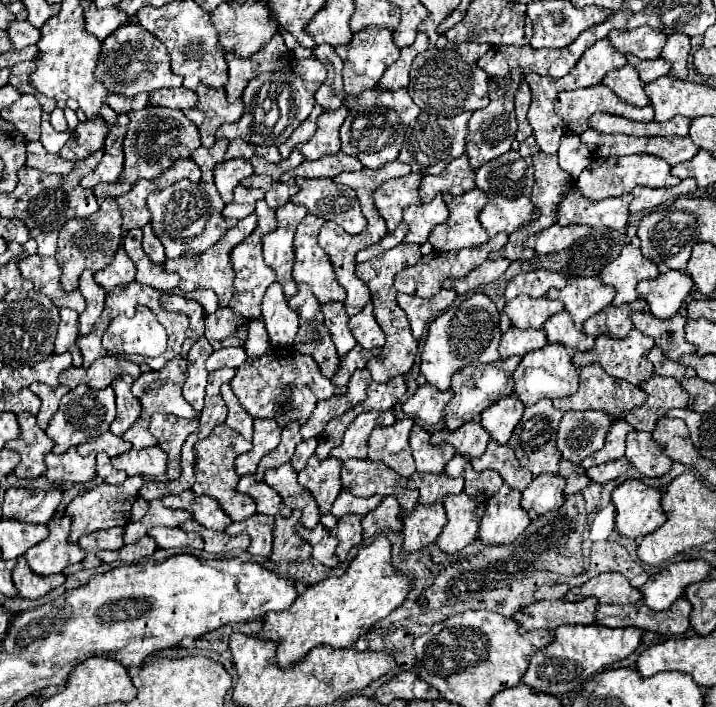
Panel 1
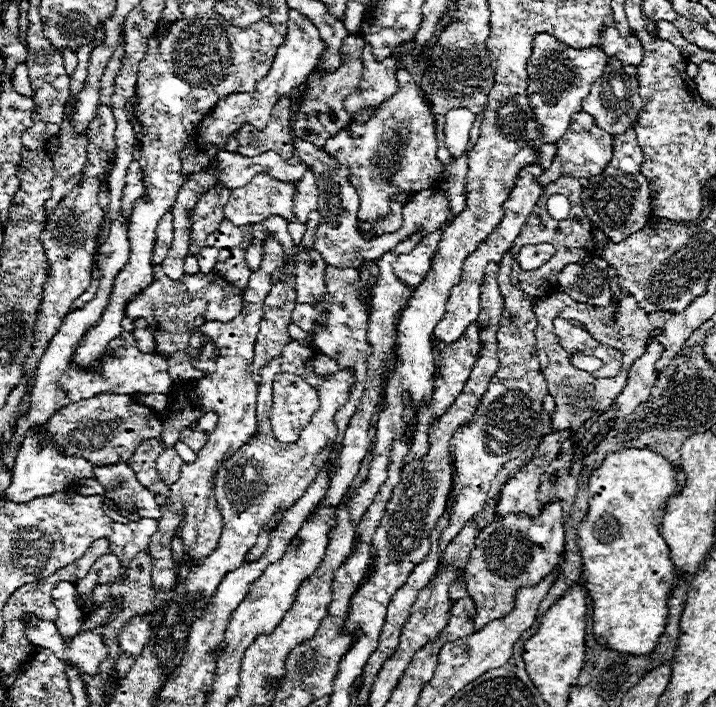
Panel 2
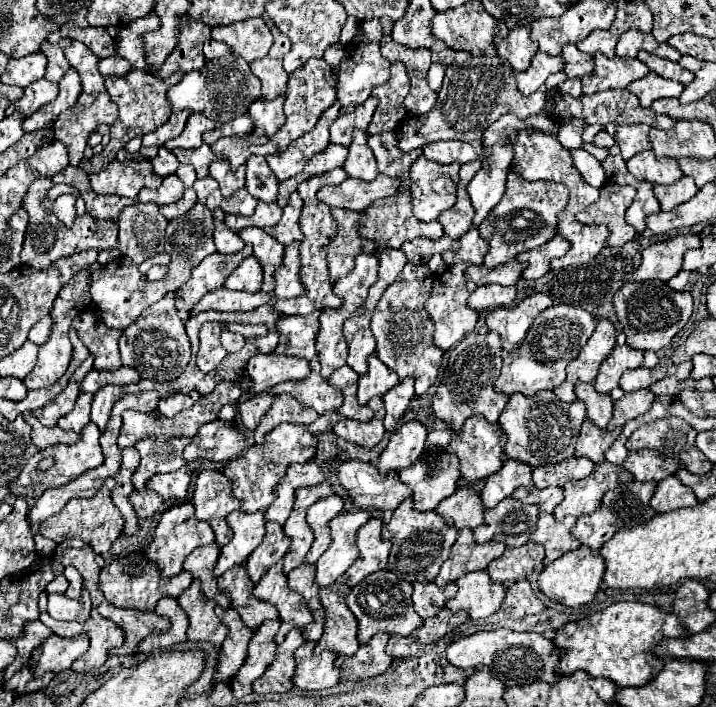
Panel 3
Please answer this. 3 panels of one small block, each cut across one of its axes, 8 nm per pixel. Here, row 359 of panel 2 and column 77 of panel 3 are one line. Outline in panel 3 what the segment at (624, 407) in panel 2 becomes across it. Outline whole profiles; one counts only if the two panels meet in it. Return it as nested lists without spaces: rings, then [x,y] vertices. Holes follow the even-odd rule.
[[[52,634],[40,650],[34,650],[34,658],[30,660],[30,668],[34,672],[34,678],[40,678],[46,672],[58,674],[62,670],[68,670],[76,658],[80,658],[88,650],[88,638],[60,638]]]

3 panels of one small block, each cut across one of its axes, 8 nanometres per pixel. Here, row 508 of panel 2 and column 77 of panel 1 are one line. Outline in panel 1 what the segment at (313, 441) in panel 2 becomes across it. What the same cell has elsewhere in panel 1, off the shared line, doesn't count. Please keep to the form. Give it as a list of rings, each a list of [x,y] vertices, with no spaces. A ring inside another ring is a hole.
[[[104,198],[100,204],[100,210],[92,214],[90,218],[84,220],[68,220],[60,232],[58,232],[58,252],[56,260],[62,268],[62,286],[64,290],[76,290],[78,288],[78,278],[82,270],[90,268],[92,272],[102,270],[112,262],[112,254],[116,252],[116,246],[122,242],[122,216],[118,210],[118,204],[114,198]]]

